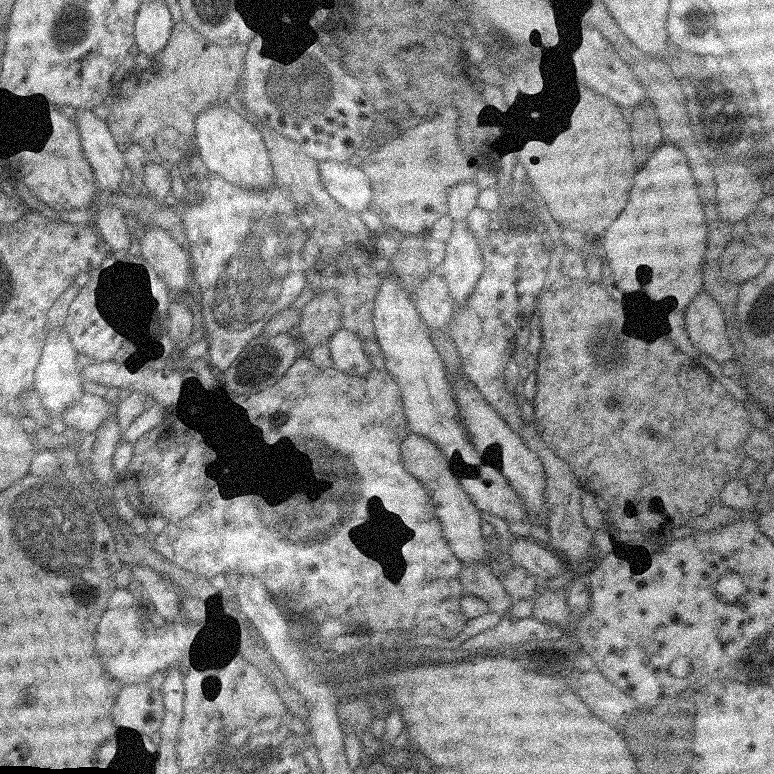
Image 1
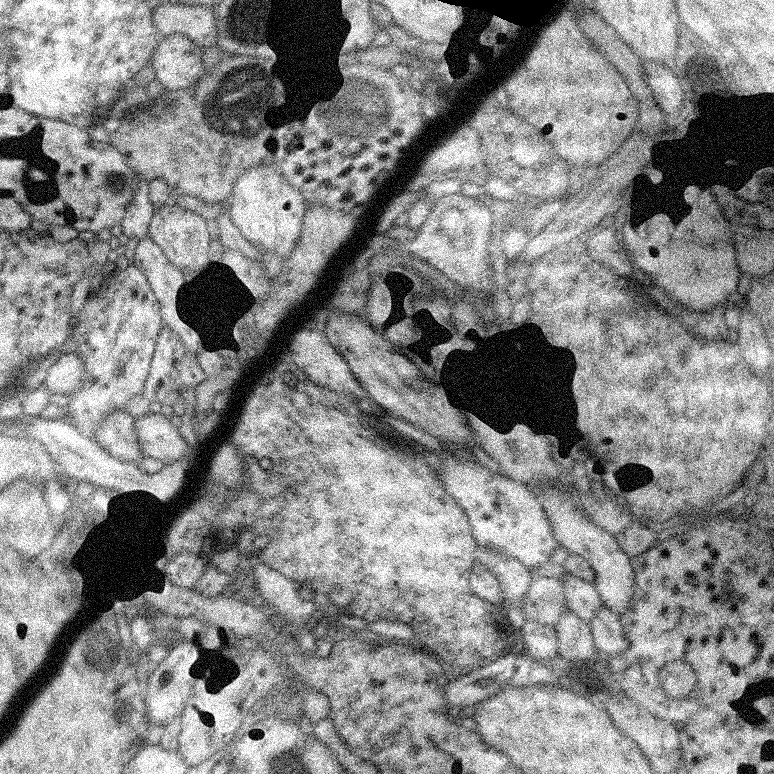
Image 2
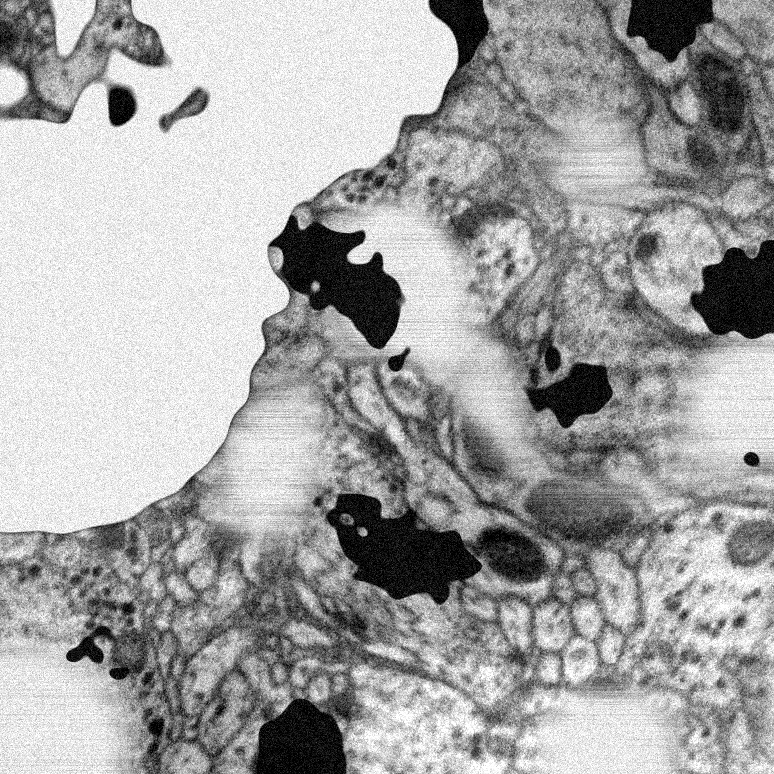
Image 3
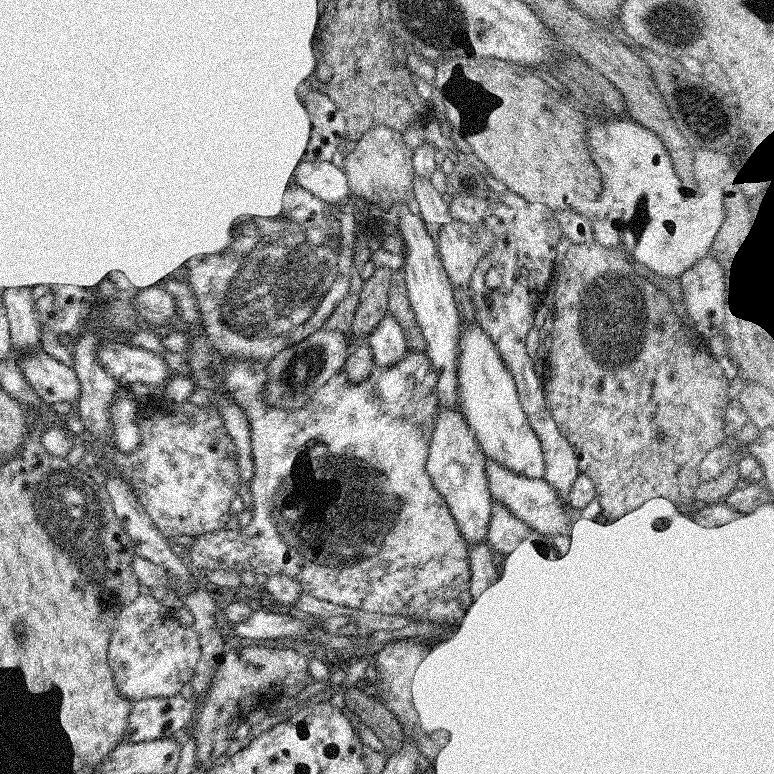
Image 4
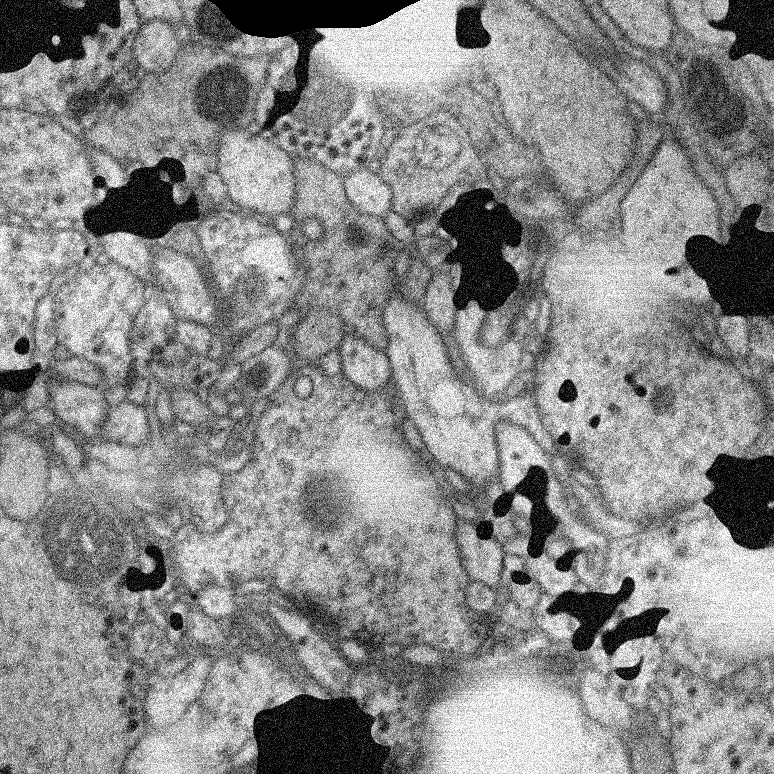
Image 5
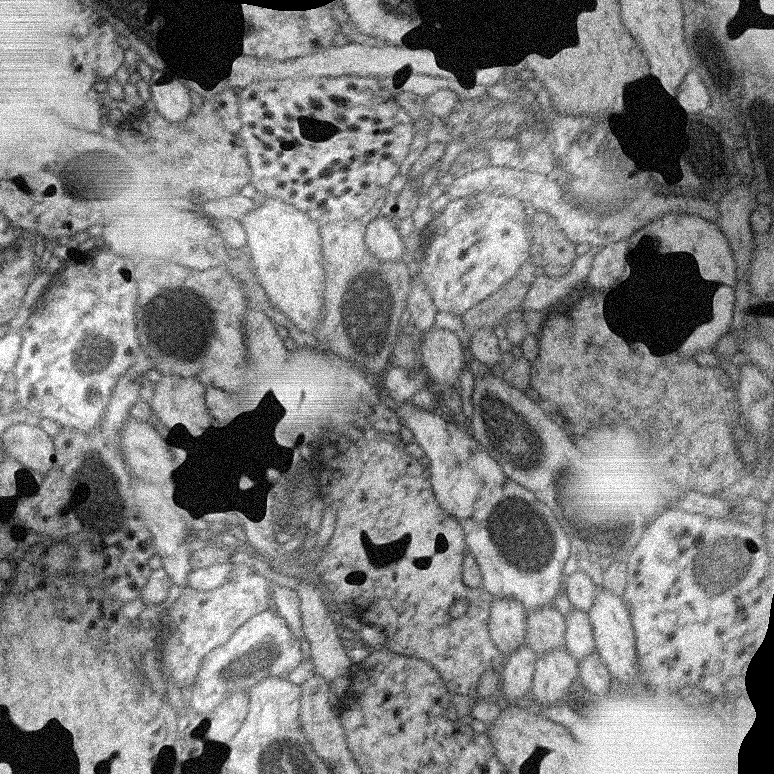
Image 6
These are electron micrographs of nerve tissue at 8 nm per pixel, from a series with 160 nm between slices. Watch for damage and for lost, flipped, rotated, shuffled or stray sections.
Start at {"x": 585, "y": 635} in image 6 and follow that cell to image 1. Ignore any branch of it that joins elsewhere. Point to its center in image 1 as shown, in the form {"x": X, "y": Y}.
{"x": 529, "y": 555}

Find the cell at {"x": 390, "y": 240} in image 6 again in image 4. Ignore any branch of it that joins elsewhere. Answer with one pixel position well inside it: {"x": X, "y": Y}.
{"x": 324, "y": 180}

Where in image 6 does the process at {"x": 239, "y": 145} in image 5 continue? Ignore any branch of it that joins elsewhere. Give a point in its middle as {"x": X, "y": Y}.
{"x": 286, "y": 253}

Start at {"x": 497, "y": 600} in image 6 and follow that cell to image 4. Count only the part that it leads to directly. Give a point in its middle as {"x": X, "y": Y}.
{"x": 459, "y": 470}

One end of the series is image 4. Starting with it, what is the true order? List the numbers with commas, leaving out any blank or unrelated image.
4, 1, 5, 2, 3, 6

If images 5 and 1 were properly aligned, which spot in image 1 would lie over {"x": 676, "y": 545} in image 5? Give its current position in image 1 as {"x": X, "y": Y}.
{"x": 690, "y": 550}

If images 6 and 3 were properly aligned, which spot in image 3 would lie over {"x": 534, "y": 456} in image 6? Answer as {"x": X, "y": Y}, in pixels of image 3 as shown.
{"x": 520, "y": 482}

